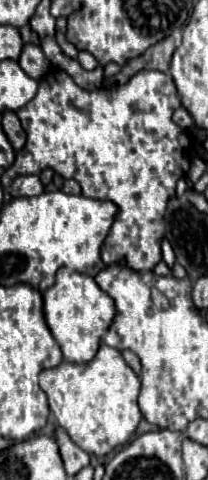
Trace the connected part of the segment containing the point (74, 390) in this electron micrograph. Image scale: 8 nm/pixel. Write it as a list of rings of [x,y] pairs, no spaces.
[[[100,345],[96,357],[90,363],[68,363],[62,361],[58,367],[44,369],[40,373],[40,387],[48,395],[50,409],[58,421],[58,425],[70,435],[70,439],[82,447],[90,455],[106,455],[114,447],[124,445],[132,439],[138,423],[142,421],[142,413],[138,409],[138,393],[140,393],[140,379],[138,375],[126,365],[122,353],[114,347]]]

